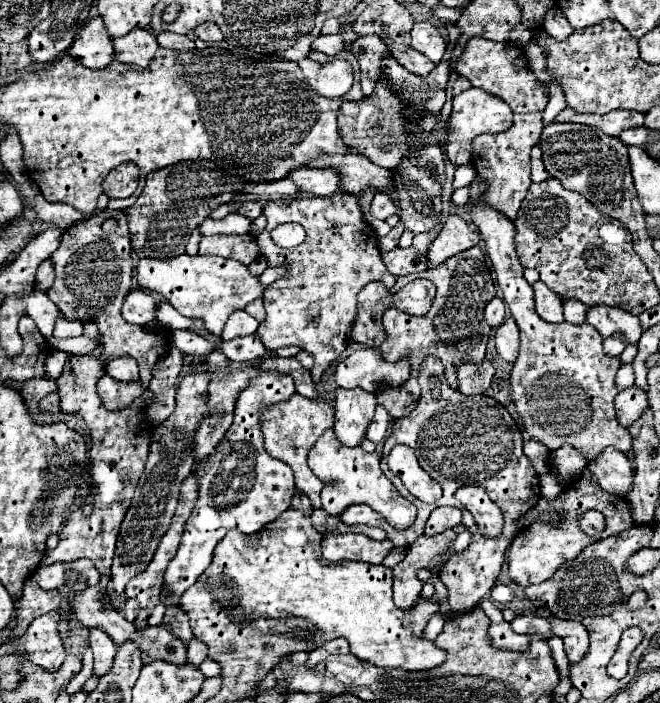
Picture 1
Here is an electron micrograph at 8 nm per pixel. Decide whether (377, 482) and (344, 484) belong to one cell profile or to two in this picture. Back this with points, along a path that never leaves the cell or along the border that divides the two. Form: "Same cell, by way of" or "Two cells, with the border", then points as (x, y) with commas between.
Same cell, by way of (366, 478)

